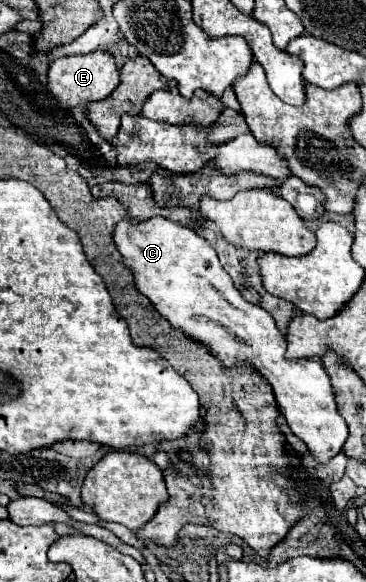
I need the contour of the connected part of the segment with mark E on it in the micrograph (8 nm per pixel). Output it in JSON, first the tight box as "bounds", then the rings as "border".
{"bounds":[48,51,118,107],"border":[[[92,51],[52,61],[48,71],[48,89],[62,107],[86,107],[92,101],[108,97],[118,87],[118,69],[110,51]]]}

